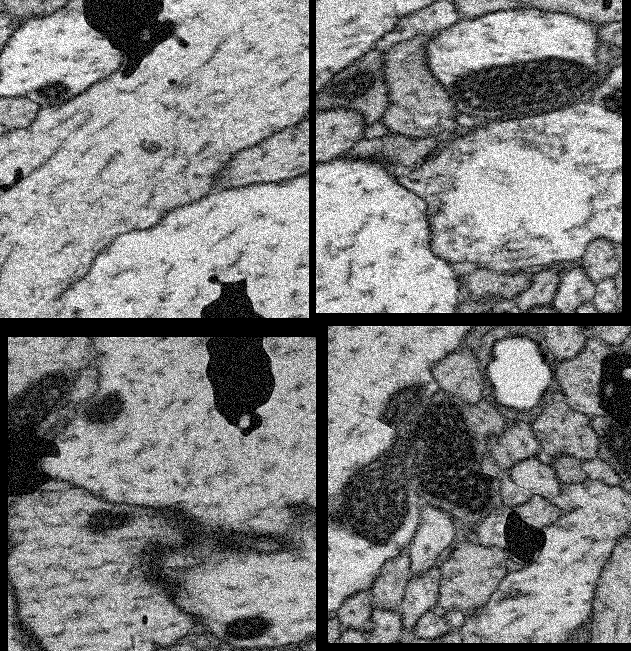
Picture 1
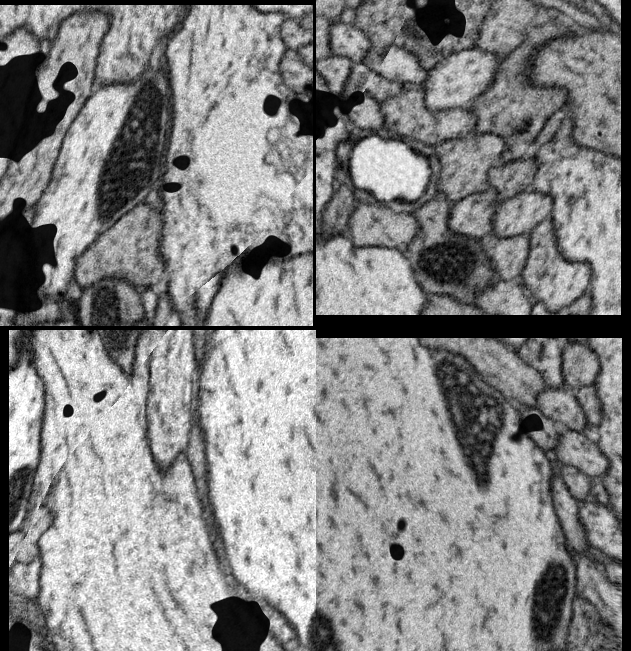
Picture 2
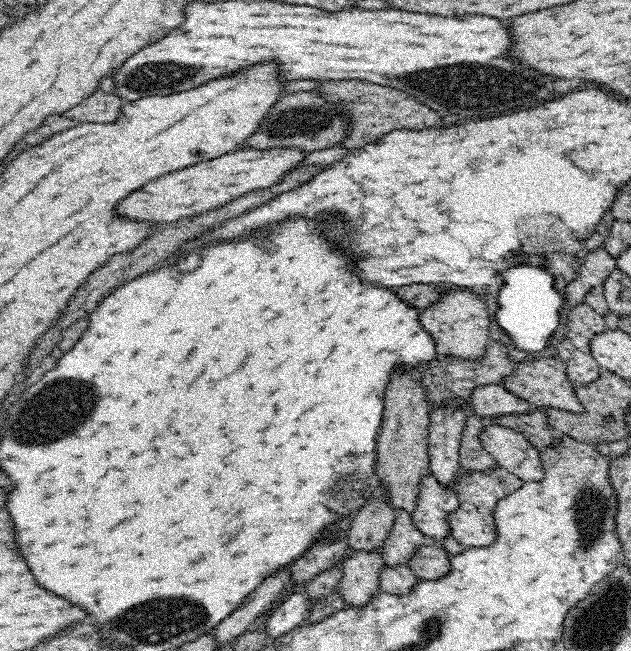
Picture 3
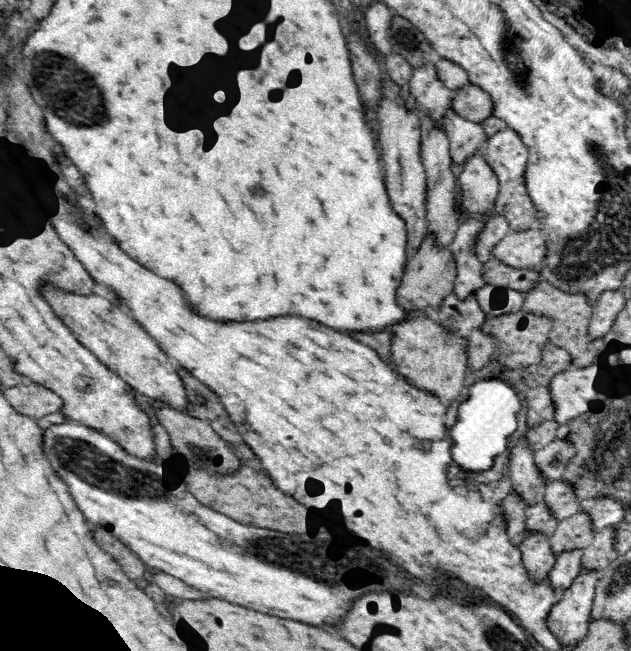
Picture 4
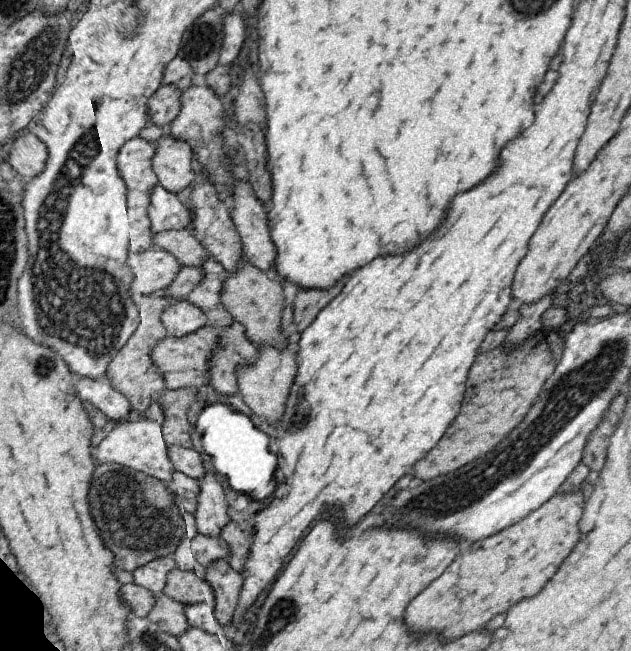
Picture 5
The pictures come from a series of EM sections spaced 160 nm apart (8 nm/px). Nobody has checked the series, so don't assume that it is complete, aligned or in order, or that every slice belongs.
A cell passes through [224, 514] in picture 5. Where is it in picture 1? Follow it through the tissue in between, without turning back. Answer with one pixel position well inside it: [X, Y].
[567, 340]

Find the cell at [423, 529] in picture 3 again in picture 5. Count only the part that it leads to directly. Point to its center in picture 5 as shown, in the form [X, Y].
[166, 211]

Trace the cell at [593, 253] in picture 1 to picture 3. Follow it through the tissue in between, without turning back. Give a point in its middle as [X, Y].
[627, 209]

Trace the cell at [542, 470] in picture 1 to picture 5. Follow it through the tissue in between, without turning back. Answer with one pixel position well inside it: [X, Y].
[146, 272]

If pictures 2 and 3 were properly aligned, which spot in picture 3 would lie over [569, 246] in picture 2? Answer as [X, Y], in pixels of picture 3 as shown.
[518, 520]

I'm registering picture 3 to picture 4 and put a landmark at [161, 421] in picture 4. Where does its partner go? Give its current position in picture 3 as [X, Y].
[228, 143]

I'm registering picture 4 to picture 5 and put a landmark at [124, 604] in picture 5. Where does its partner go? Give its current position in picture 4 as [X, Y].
[625, 546]

